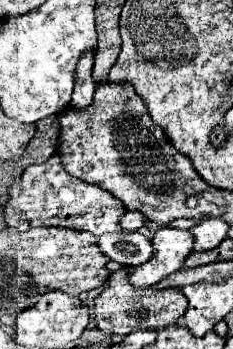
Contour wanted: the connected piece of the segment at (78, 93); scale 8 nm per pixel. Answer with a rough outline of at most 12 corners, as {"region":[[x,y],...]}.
{"region":[[95,51],[77,63],[73,109],[85,109],[93,99],[91,77]]}

